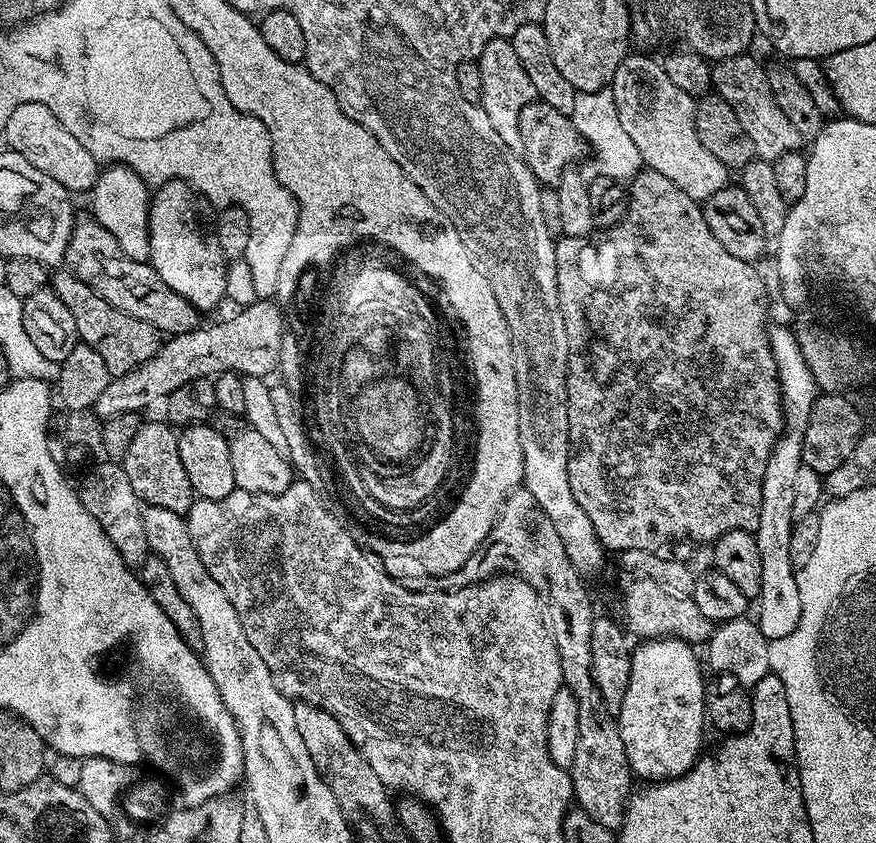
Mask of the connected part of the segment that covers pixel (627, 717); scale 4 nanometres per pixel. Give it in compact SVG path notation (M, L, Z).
M673 638L645 639L631 649L630 678L626 686L626 698L622 698L622 706L615 713L618 734L622 738L622 746L626 746L626 758L633 773L644 782L673 780L686 773L700 759L704 744L704 724L706 728L706 679L700 673L702 660L696 657L697 649L686 641Z

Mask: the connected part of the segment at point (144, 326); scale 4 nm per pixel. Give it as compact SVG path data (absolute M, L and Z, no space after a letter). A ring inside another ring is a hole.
M53 271L50 276L50 287L53 292L66 302L66 310L74 314L74 326L77 337L86 346L98 350L102 354L102 362L106 362L109 377L121 376L144 362L154 358L162 343L162 333L150 322L142 322L142 318L134 318L102 299L86 282L82 282L72 272Z

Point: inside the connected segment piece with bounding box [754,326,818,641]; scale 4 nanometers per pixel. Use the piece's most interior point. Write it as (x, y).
(780, 604)

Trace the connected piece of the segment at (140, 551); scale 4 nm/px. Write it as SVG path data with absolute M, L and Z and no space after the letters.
M103 463L97 468L90 469L85 474L84 481L78 484L80 500L86 506L86 510L94 514L94 518L100 523L110 542L114 542L124 563L129 566L139 566L150 555L142 501L134 494L134 486L130 486L130 478L126 478L123 463Z

